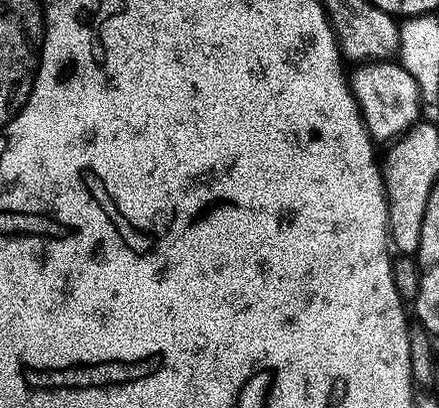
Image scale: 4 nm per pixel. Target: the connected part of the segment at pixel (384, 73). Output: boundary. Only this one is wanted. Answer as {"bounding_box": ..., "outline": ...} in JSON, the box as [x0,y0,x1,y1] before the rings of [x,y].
{"bounding_box":[350,62,422,144],"outline":[[[377,62],[374,64],[365,64],[355,69],[356,73],[351,73],[350,83],[353,92],[356,93],[356,100],[359,102],[364,113],[364,120],[367,122],[368,132],[371,134],[373,141],[378,144],[393,143],[400,139],[408,129],[421,123],[420,104],[422,97],[418,82],[412,75],[406,71],[399,63],[396,62]]]}

